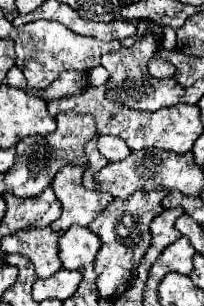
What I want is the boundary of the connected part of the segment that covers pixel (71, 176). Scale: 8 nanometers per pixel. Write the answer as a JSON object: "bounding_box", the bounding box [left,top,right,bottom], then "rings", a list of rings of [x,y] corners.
{"bounding_box":[51,164,113,232],"rings":[[[67,164],[53,180],[55,196],[63,206],[61,218],[51,226],[55,232],[65,232],[73,224],[89,226],[93,218],[113,200],[113,196],[105,192],[87,192],[81,186],[81,176],[83,168]]]}

